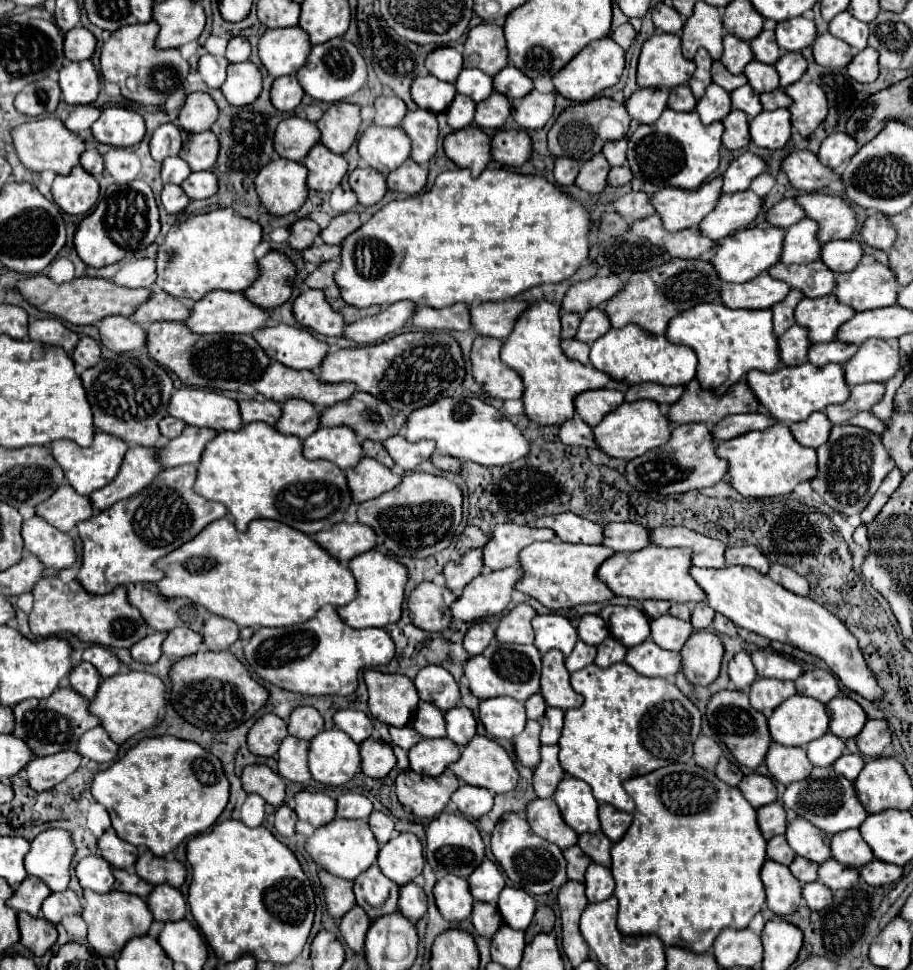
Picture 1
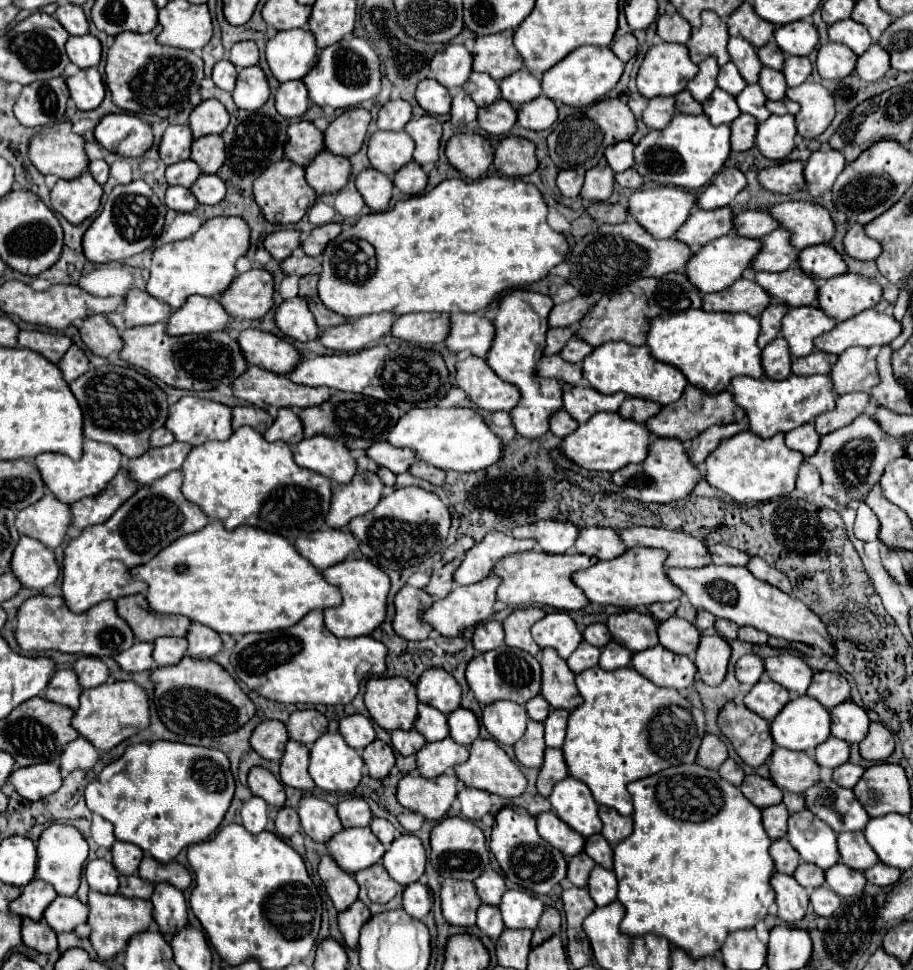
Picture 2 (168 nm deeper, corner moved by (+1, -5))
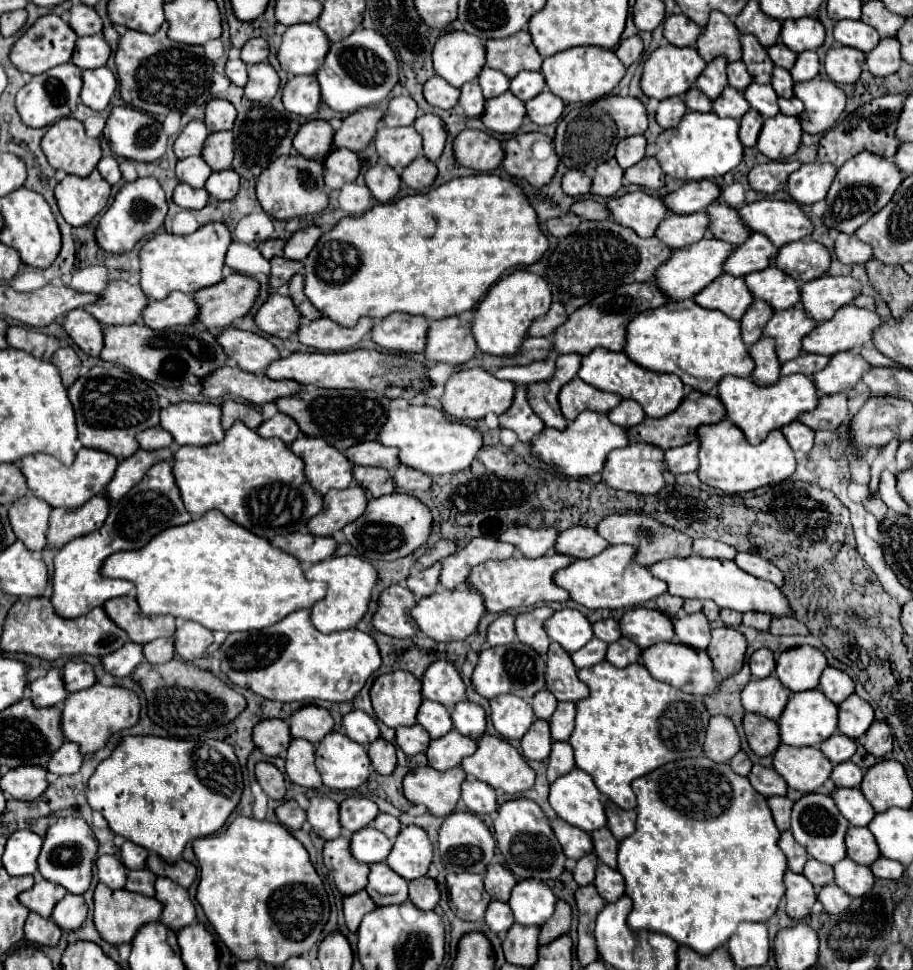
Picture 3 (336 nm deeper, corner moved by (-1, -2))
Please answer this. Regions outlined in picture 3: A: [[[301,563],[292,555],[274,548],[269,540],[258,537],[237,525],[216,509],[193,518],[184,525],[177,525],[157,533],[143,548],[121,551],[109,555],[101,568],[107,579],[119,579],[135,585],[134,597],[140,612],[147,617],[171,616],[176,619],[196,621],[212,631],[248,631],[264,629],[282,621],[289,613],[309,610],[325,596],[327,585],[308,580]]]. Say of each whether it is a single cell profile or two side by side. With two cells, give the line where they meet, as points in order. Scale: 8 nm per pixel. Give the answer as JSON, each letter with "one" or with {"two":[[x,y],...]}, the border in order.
{"A":"one"}

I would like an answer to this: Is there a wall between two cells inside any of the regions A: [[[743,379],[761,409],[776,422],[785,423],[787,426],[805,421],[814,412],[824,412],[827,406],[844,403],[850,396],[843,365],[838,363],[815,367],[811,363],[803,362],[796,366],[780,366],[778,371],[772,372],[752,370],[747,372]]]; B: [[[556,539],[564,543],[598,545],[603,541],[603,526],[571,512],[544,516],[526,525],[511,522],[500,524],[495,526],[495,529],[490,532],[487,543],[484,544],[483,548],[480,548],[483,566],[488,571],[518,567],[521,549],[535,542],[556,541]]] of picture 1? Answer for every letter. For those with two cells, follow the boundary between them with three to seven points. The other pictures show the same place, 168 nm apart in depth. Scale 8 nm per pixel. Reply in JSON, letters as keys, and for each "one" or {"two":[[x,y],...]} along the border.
{"A":"one","B":{"two":[[526,524],[531,527],[547,527],[557,538]]}}

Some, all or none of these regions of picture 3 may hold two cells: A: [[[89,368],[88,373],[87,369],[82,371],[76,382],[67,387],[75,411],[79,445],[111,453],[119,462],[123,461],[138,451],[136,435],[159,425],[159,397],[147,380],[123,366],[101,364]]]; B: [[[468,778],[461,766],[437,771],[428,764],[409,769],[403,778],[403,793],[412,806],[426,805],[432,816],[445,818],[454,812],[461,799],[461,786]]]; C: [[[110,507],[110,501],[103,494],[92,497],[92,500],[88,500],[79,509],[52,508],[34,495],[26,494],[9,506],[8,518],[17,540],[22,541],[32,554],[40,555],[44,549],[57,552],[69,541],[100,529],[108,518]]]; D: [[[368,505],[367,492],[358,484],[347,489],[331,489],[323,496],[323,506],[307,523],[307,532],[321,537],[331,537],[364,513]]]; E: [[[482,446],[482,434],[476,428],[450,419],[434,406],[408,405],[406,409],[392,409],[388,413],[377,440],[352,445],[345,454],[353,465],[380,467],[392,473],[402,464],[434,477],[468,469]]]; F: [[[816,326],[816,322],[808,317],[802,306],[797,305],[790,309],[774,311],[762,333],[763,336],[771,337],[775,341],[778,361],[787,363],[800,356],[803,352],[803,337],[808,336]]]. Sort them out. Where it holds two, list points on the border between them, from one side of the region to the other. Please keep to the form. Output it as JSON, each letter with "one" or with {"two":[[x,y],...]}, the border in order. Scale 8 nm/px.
{"A":"one","B":"one","C":{"two":[[53,508],[49,512],[48,524],[45,530],[45,548]]},"D":"one","E":{"two":[[377,441],[393,447],[396,450],[396,458],[399,463]]},"F":"one"}

